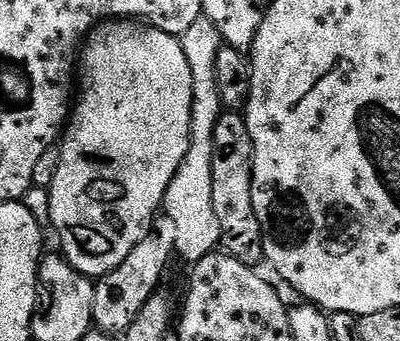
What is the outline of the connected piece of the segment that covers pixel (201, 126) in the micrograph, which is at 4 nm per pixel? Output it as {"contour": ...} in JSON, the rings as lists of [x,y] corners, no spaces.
{"contour":[[[204,17],[195,21],[185,35],[180,36],[183,53],[187,53],[187,65],[191,65],[193,82],[193,112],[191,113],[191,133],[187,157],[183,165],[171,177],[163,204],[164,218],[175,224],[176,254],[182,255],[189,265],[203,257],[214,254],[221,241],[219,217],[215,217],[215,201],[211,197],[211,161],[213,160],[213,138],[215,125],[223,114],[219,85],[215,85],[215,57],[223,45],[219,29]]]}

